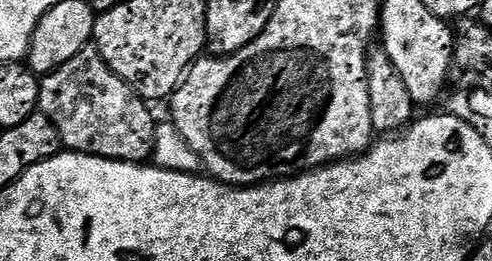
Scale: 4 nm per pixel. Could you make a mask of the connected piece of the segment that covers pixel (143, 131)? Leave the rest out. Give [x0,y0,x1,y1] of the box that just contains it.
[35,45,157,164]

